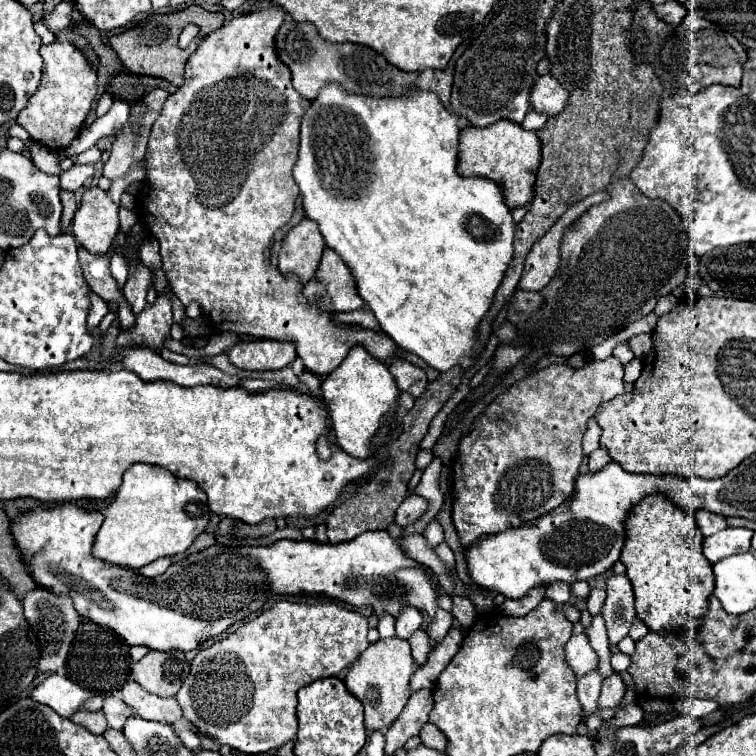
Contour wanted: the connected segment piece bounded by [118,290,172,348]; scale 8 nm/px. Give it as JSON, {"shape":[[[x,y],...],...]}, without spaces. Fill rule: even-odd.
{"shape":[[[170,290],[156,298],[152,306],[146,306],[144,312],[136,316],[136,326],[132,330],[122,330],[118,344],[144,344],[152,348],[162,348],[164,338],[170,336],[172,326],[172,308],[170,308]]]}

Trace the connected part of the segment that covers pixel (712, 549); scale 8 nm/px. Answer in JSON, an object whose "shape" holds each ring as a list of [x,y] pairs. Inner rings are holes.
{"shape":[[[726,528],[726,530],[720,530],[718,534],[708,536],[704,540],[704,556],[708,558],[710,564],[716,564],[716,562],[720,562],[726,556],[748,552],[752,534],[754,532],[746,530],[746,528]]]}

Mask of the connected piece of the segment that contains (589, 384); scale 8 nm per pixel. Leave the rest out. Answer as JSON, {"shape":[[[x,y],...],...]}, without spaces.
{"shape":[[[614,356],[606,360],[588,360],[582,368],[550,364],[514,382],[506,392],[498,394],[484,408],[484,412],[474,420],[472,430],[466,436],[460,436],[458,456],[452,466],[452,522],[464,548],[482,536],[492,536],[532,522],[552,512],[572,496],[578,468],[584,456],[582,436],[586,432],[586,422],[596,414],[600,404],[624,394],[622,376],[624,368]]]}

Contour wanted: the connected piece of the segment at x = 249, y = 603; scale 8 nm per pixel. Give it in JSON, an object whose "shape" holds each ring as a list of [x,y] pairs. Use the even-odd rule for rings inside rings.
{"shape":[[[64,502],[54,508],[36,506],[28,512],[20,512],[12,520],[12,536],[14,544],[22,554],[22,562],[30,576],[38,586],[52,590],[54,594],[68,594],[74,600],[74,608],[90,618],[98,626],[106,626],[120,634],[130,646],[140,644],[152,650],[168,652],[168,650],[196,650],[208,638],[214,638],[226,632],[232,624],[248,618],[256,610],[264,606],[266,600],[274,596],[296,596],[296,592],[304,594],[324,594],[328,598],[342,600],[356,608],[372,606],[372,612],[382,618],[384,614],[398,616],[406,606],[414,606],[426,612],[432,618],[430,636],[432,642],[442,638],[450,628],[448,614],[438,606],[438,586],[432,584],[428,570],[412,560],[400,544],[400,538],[392,538],[386,530],[380,532],[364,532],[354,540],[342,544],[318,544],[312,540],[278,540],[270,546],[208,546],[202,552],[190,554],[184,560],[174,562],[162,576],[144,578],[140,572],[132,572],[128,568],[108,566],[96,558],[92,558],[94,534],[100,530],[104,520],[102,512],[86,512],[76,504]]]}

